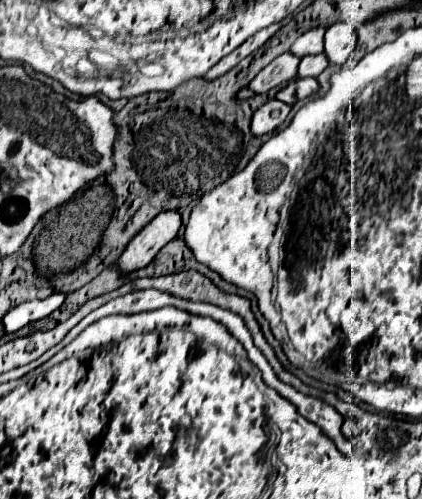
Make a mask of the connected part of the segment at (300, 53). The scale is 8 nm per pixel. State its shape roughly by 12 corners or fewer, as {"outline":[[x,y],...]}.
{"outline":[[325,28],[301,34],[289,52],[297,58],[323,52]]}

